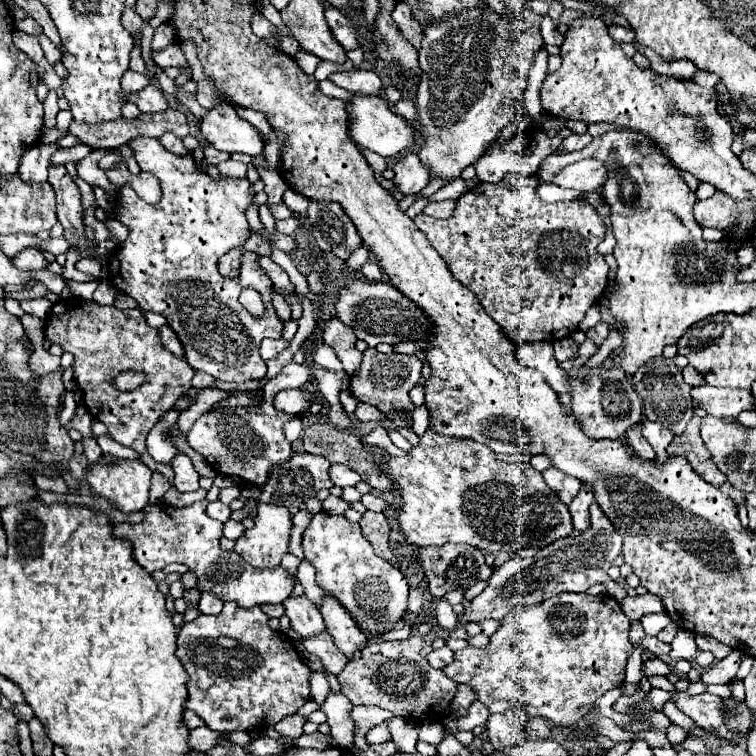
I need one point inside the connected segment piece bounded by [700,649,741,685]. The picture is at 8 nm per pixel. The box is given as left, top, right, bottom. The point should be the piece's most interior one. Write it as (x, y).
(724, 671)

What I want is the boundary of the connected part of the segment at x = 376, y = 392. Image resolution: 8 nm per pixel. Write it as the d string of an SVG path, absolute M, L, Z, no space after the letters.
M367 348L363 352L361 368L351 376L349 390L351 394L367 404L373 404L377 410L381 410L389 420L397 424L397 428L411 428L411 414L415 410L415 404L409 400L409 390L417 384L421 378L421 360L417 356L409 354L381 354L375 348Z

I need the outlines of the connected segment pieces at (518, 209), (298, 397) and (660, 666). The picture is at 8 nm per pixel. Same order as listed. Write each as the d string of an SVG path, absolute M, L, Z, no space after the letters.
M537 175L505 176L497 184L479 182L457 198L451 218L439 220L425 214L415 218L417 228L445 260L451 274L477 296L479 304L505 334L515 334L515 340L523 344L541 340L555 342L571 336L587 310L605 296L609 274L605 256L597 252L605 236L605 224L597 210L583 200L543 204L537 198L539 184Z
M283 390L279 394L275 394L275 400L273 400L273 406L275 410L279 412L287 412L291 416L295 414L303 414L309 410L309 394L305 390Z
M653 658L653 660L647 660L643 664L643 670L645 670L645 676L655 676L655 674L669 674L671 668L661 660L661 658Z

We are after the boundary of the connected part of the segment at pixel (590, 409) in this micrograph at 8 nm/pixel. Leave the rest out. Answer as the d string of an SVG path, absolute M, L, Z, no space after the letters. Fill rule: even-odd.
M611 330L607 340L599 346L599 350L581 366L581 368L587 368L587 372L591 372L591 380L575 380L567 372L567 384L571 384L571 406L575 408L573 412L579 418L583 432L597 440L599 438L621 438L629 426L643 420L643 404L629 376L623 372L623 368L603 368L605 358L617 344L621 344L621 336L619 332Z

